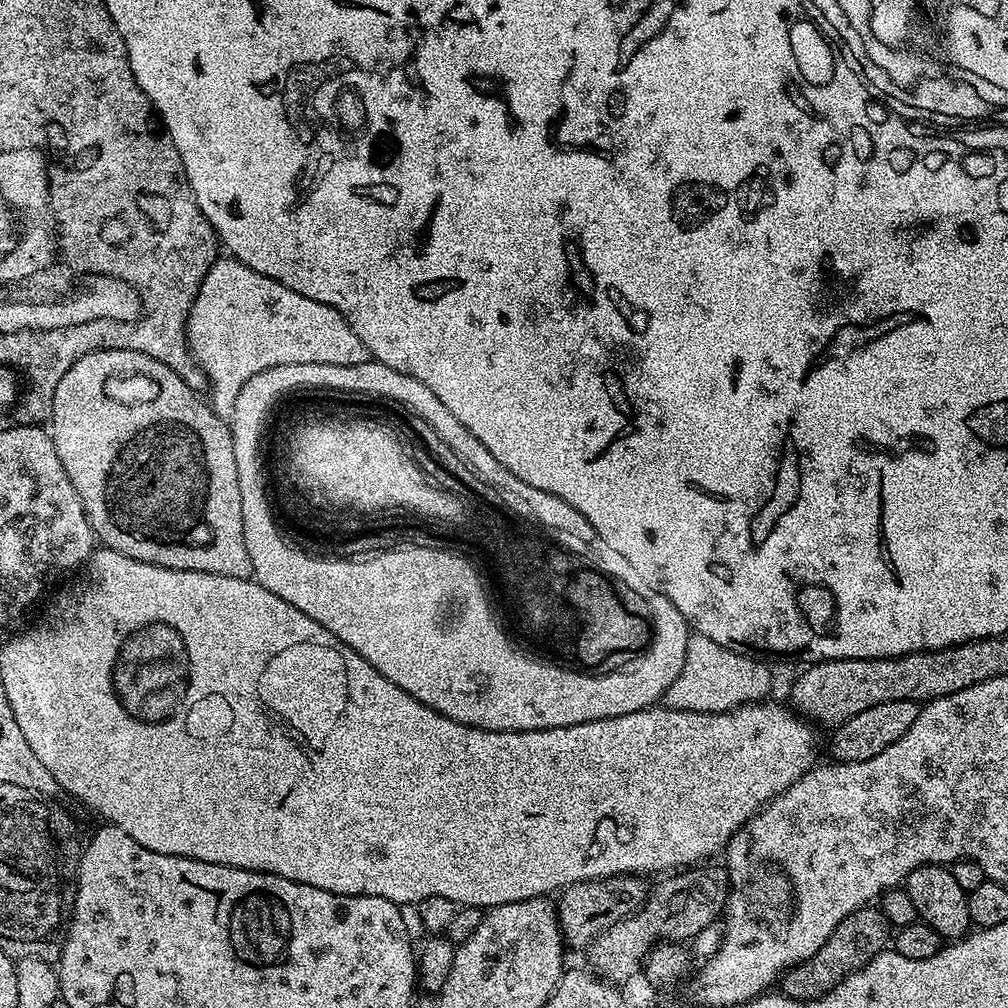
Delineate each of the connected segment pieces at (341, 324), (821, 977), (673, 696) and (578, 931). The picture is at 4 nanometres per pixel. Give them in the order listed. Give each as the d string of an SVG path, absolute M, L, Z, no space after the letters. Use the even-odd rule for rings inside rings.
M218 258L206 274L202 286L198 290L192 309L188 311L188 350L202 371L207 391L212 391L210 403L217 416L231 417L238 390L254 374L274 366L290 366L291 364L313 364L322 362L330 366L358 366L370 359L368 348L354 334L354 330L346 322L346 318L338 310L325 304L311 302L301 303L301 308L288 308L285 312L271 312L268 309L268 292L281 291L280 283L274 278L255 272L235 258Z
M865 906L854 910L846 914L846 918L838 922L838 926L834 926L834 934L826 938L826 946L822 946L818 954L784 973L778 984L779 991L795 1000L816 1000L838 986L838 982L845 980L851 972L855 972L858 962L871 960L873 956L885 951L889 944L890 925L879 907Z
M689 635L686 662L678 678L664 691L663 703L691 712L729 712L743 704L763 701L772 688L772 672L760 660L752 654L726 650L726 646L718 646L718 642L710 642L705 636Z
M633 874L607 876L601 880L583 880L563 889L558 896L558 923L565 945L569 949L587 949L593 940L597 940L602 933L610 930L610 926L635 914L638 909L644 907L648 899L650 888L644 884L647 883Z

